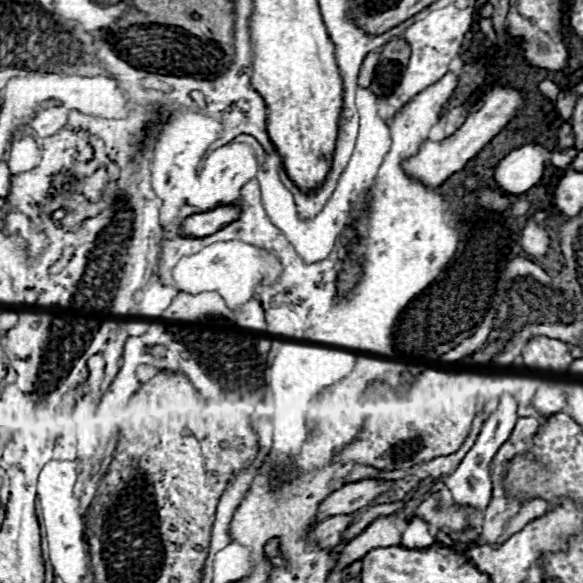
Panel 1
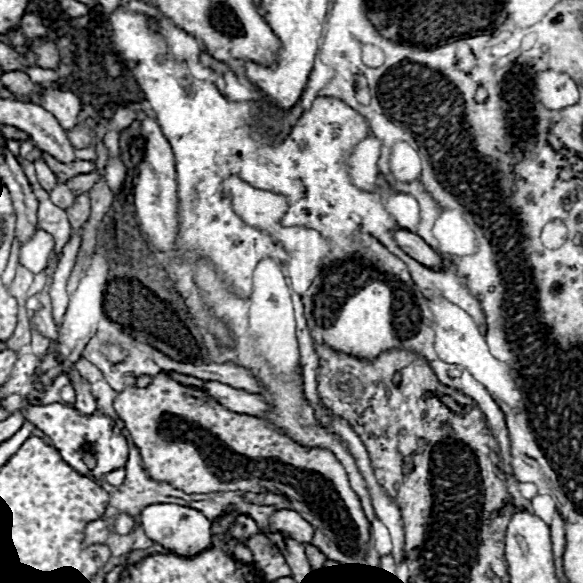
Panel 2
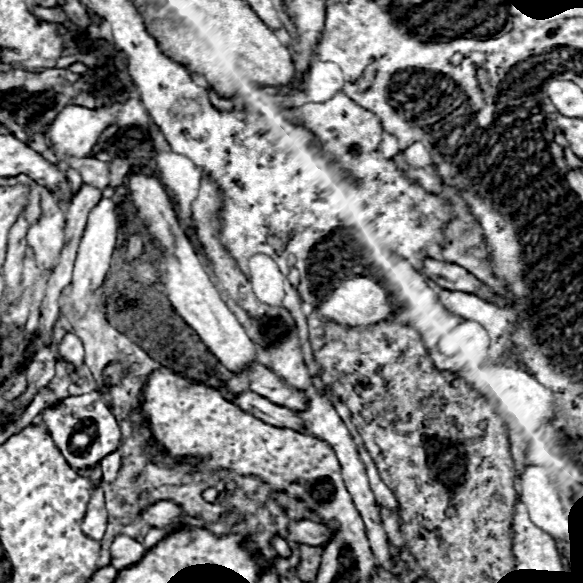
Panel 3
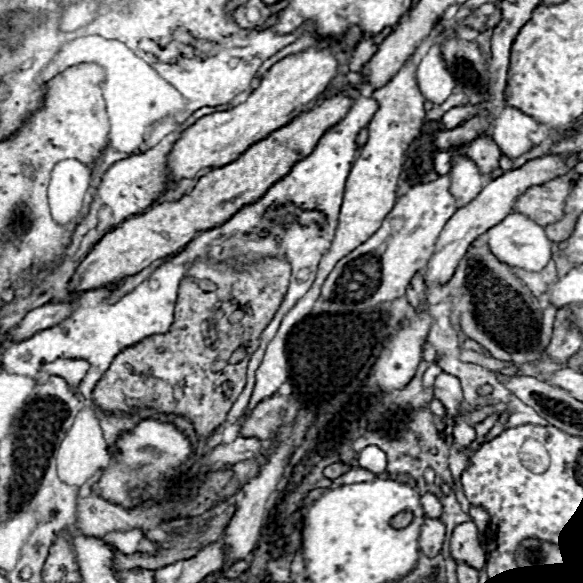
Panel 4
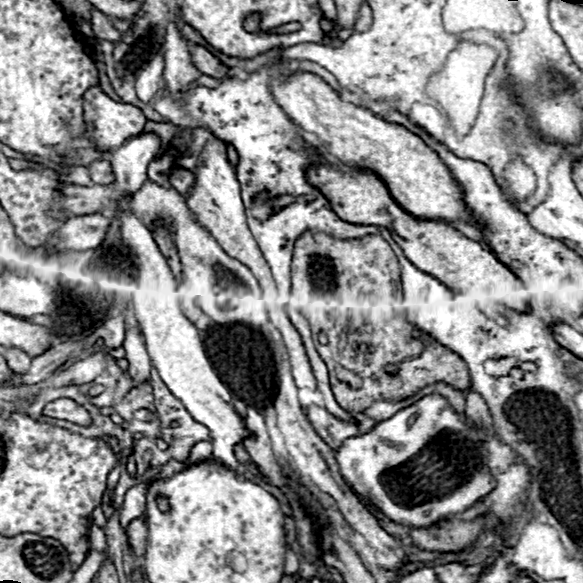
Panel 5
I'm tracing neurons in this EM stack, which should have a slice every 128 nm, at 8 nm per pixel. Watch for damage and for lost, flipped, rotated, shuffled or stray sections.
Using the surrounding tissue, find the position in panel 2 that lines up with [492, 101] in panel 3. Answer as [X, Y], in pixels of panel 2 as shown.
[487, 96]

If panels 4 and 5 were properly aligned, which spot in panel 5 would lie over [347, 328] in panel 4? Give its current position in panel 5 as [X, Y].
[228, 327]

